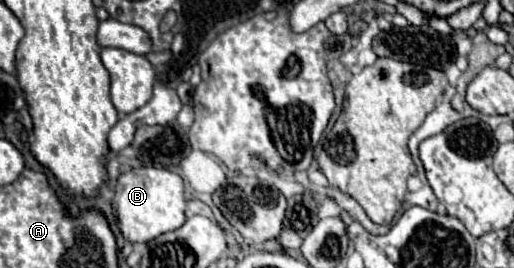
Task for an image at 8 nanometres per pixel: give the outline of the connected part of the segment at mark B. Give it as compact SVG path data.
M132 168L120 174L112 206L118 212L118 228L122 230L124 238L128 238L130 242L150 242L158 234L176 230L184 224L184 182L176 172L170 172L166 168Z

